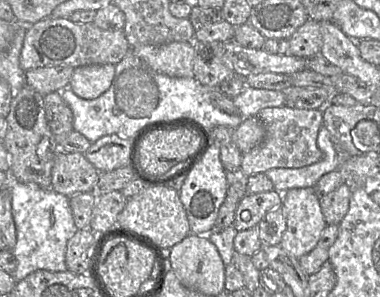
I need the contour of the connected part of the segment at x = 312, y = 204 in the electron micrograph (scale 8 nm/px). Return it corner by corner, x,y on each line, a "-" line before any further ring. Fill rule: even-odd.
313,187
292,188
279,193
286,217
286,230
279,246
299,259
316,246
327,226
320,198

